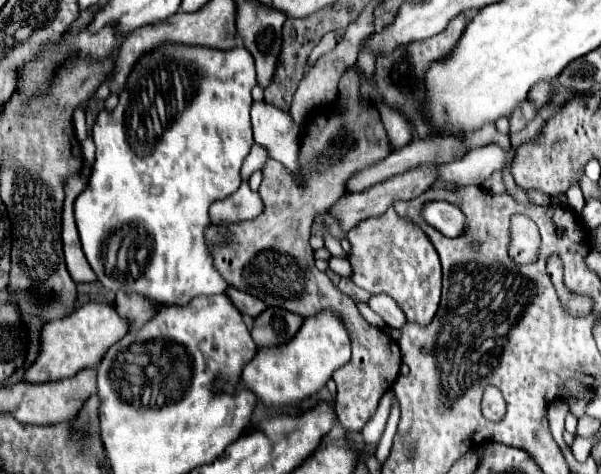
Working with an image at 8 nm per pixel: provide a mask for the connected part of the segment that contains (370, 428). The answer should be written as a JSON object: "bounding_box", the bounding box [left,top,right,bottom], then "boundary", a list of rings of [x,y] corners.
{"bounding_box":[362,391,394,445],"boundary":[[[388,391],[388,395],[382,395],[380,399],[380,405],[374,413],[374,417],[370,419],[370,423],[366,423],[366,427],[362,429],[362,439],[366,445],[376,445],[384,433],[384,427],[386,427],[386,421],[388,421],[388,415],[390,415],[390,405],[392,405],[392,397],[394,393]]]}

